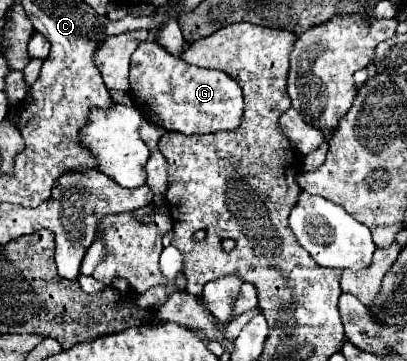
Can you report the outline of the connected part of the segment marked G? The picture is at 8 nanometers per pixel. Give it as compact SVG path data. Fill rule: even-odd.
M145 40L131 56L129 96L145 120L181 134L213 134L235 130L243 120L243 96L239 84L221 70L189 66L169 56L153 40Z

